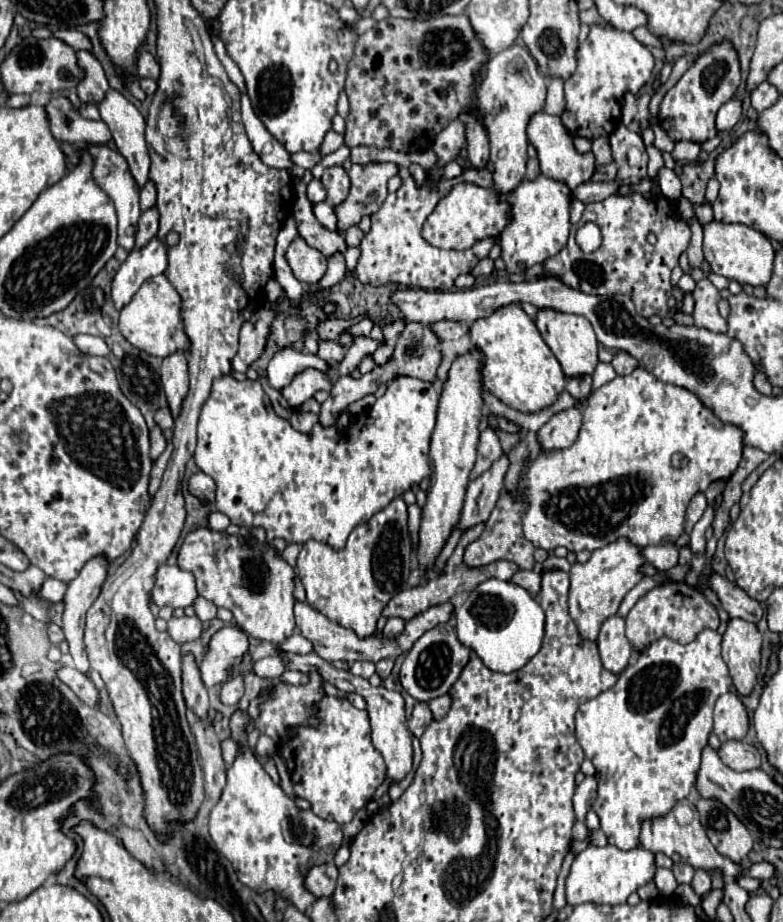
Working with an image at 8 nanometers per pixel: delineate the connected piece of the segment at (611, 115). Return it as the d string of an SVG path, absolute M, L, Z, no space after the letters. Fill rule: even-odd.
M591 25L587 39L577 51L577 71L565 81L567 107L561 115L563 127L575 137L611 135L621 123L623 95L637 93L649 79L655 67L651 51L641 45L629 31L619 31L611 25Z

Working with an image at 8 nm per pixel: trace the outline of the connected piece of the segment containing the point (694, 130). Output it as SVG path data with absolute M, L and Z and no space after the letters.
M731 41L713 43L703 51L683 77L665 93L659 107L659 125L673 141L707 141L719 131L715 127L715 115L723 103L727 103L741 83L739 57Z

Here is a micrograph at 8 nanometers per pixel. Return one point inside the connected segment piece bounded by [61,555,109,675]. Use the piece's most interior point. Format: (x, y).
(83, 590)

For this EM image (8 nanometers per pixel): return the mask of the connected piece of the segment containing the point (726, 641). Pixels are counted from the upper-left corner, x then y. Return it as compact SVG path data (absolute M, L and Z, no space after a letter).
M729 619L721 647L737 693L749 695L757 681L761 657L761 633L757 625L745 619Z

